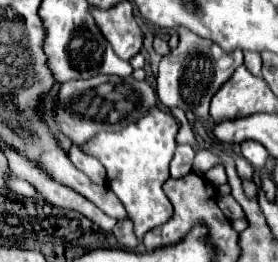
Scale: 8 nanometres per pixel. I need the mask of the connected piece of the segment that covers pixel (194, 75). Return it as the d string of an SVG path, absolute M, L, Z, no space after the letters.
M180 28L180 44L160 60L160 70L156 78L156 96L166 108L182 108L184 112L192 112L198 120L208 120L208 106L216 90L230 78L234 68L242 64L242 50L224 52L214 42Z

